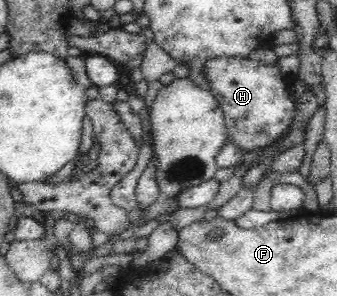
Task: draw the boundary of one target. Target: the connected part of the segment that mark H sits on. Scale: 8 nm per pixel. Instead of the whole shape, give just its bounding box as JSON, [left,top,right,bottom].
[204,57,296,153]

